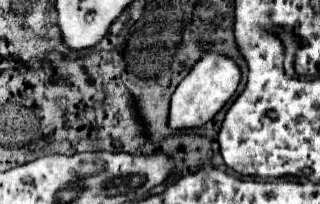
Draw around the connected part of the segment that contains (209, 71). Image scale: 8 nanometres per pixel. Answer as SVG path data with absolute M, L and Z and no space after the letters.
M205 53L189 71L189 75L179 83L171 97L171 111L169 111L169 127L173 131L179 129L197 129L211 121L225 103L233 97L241 81L239 67L227 57L219 53Z

